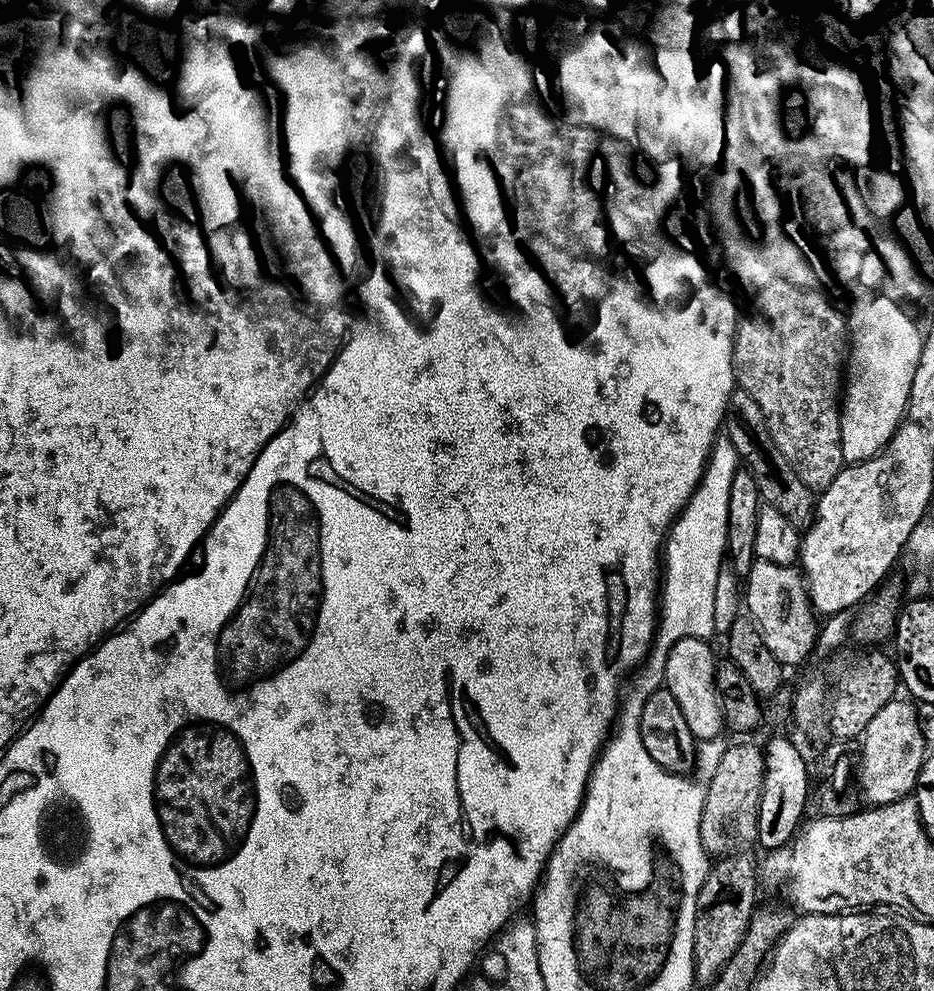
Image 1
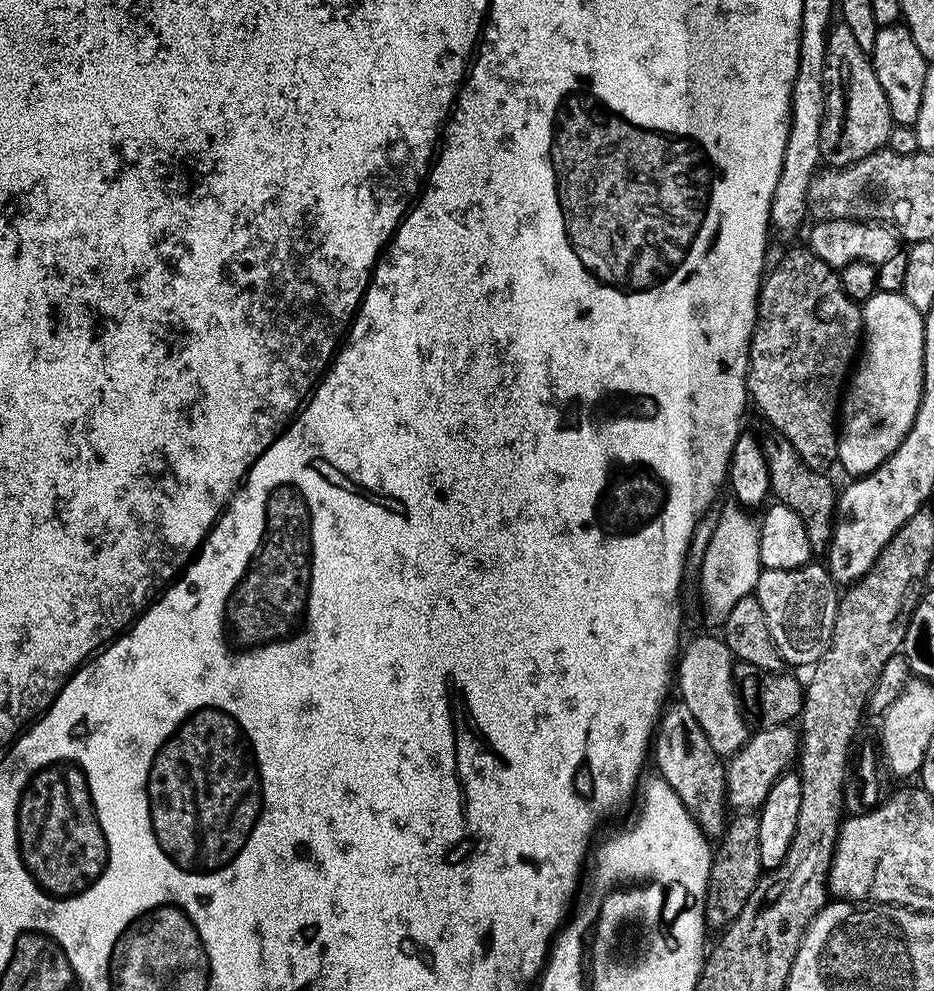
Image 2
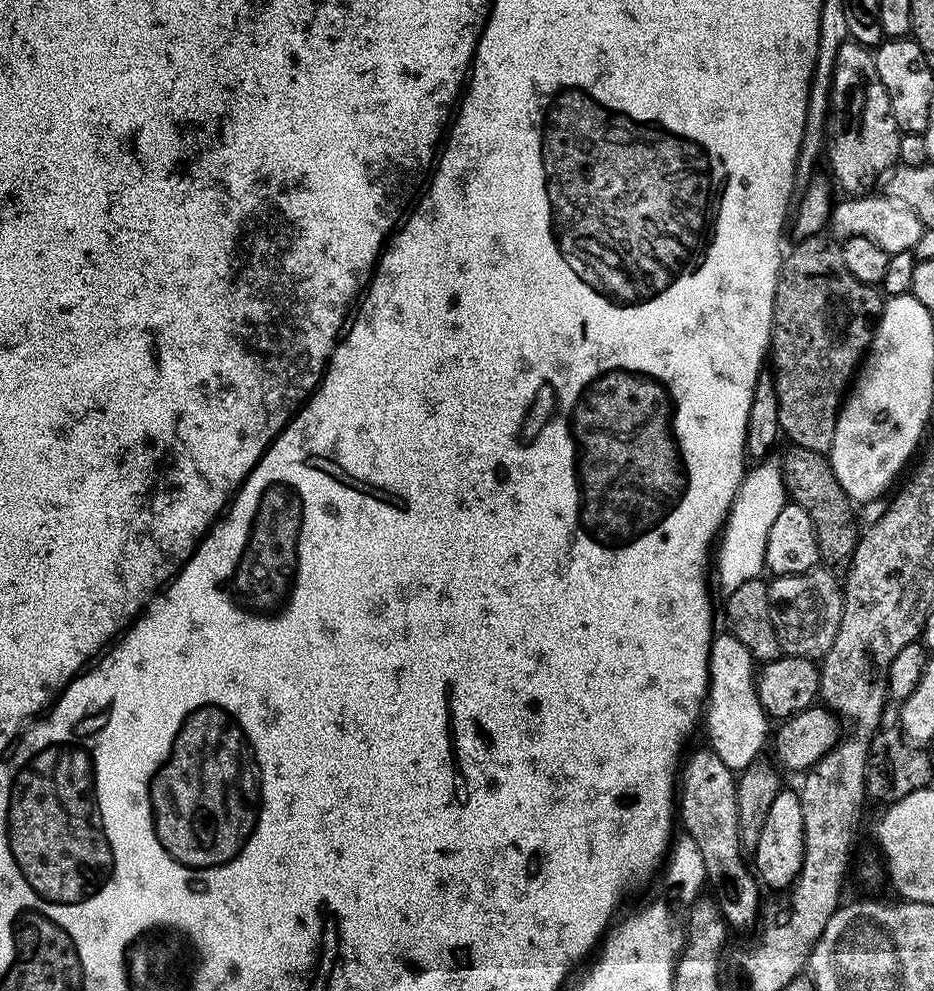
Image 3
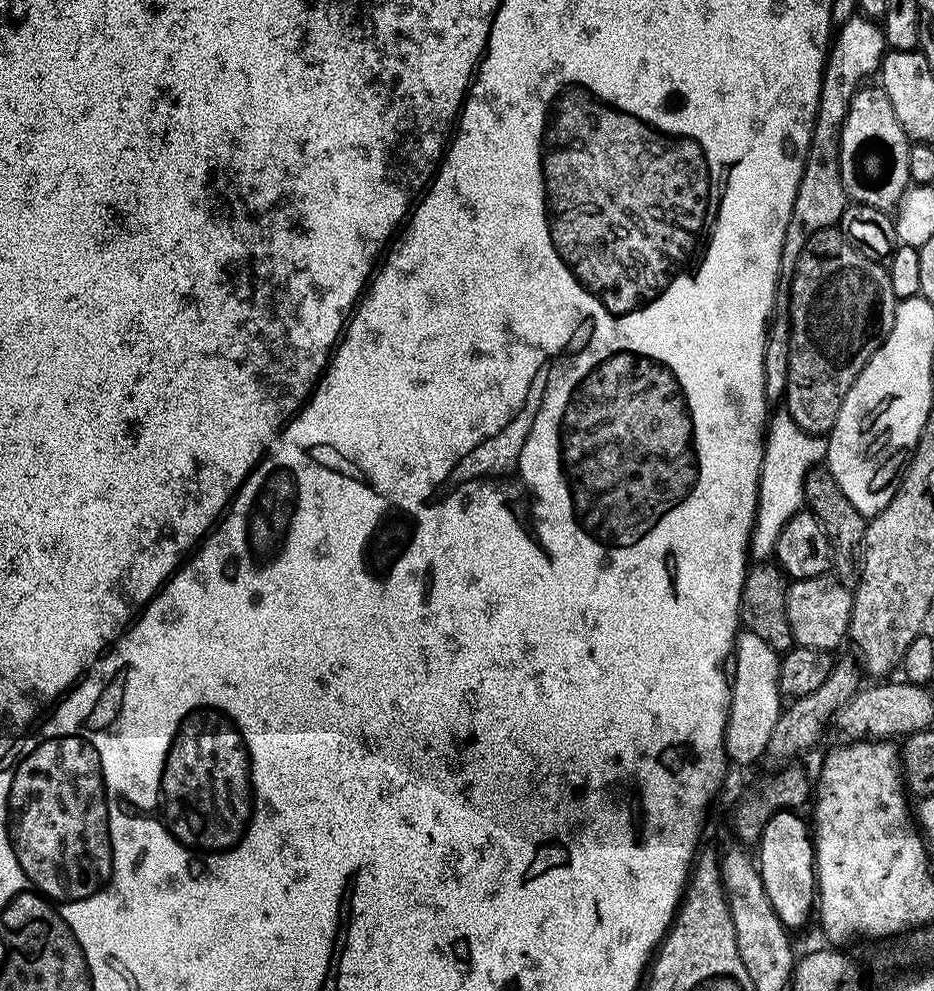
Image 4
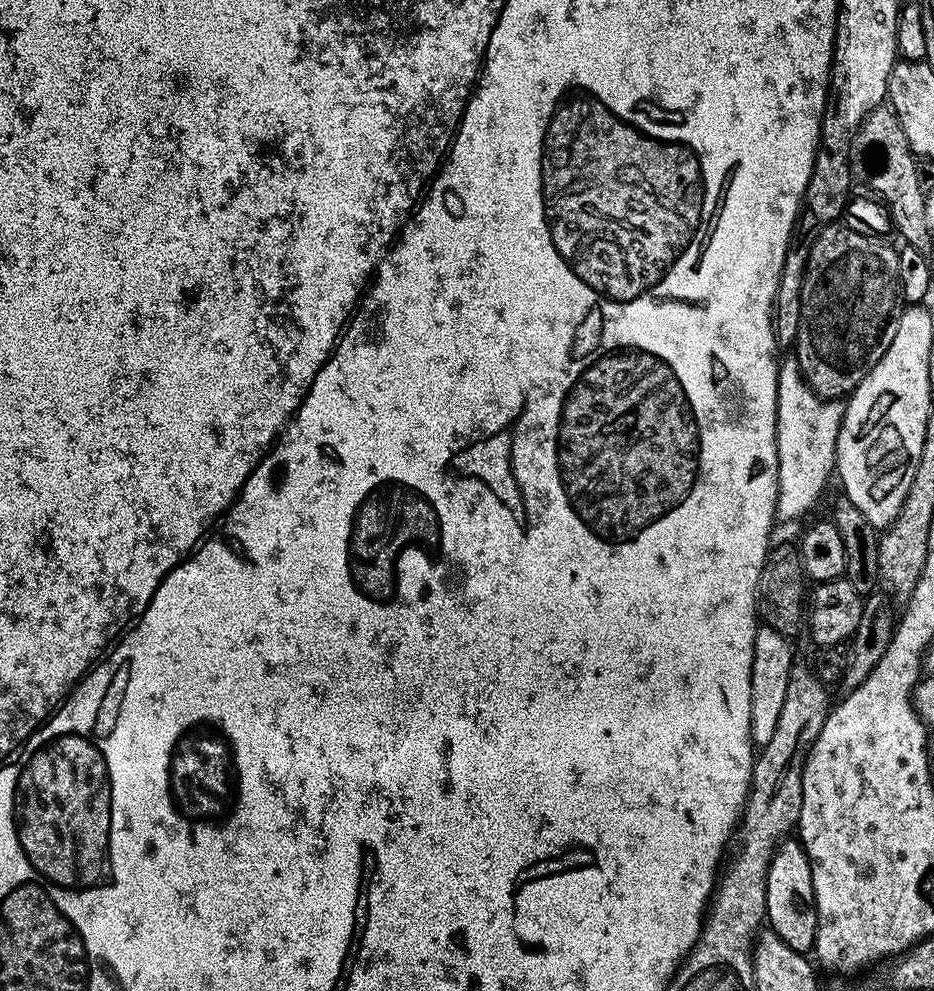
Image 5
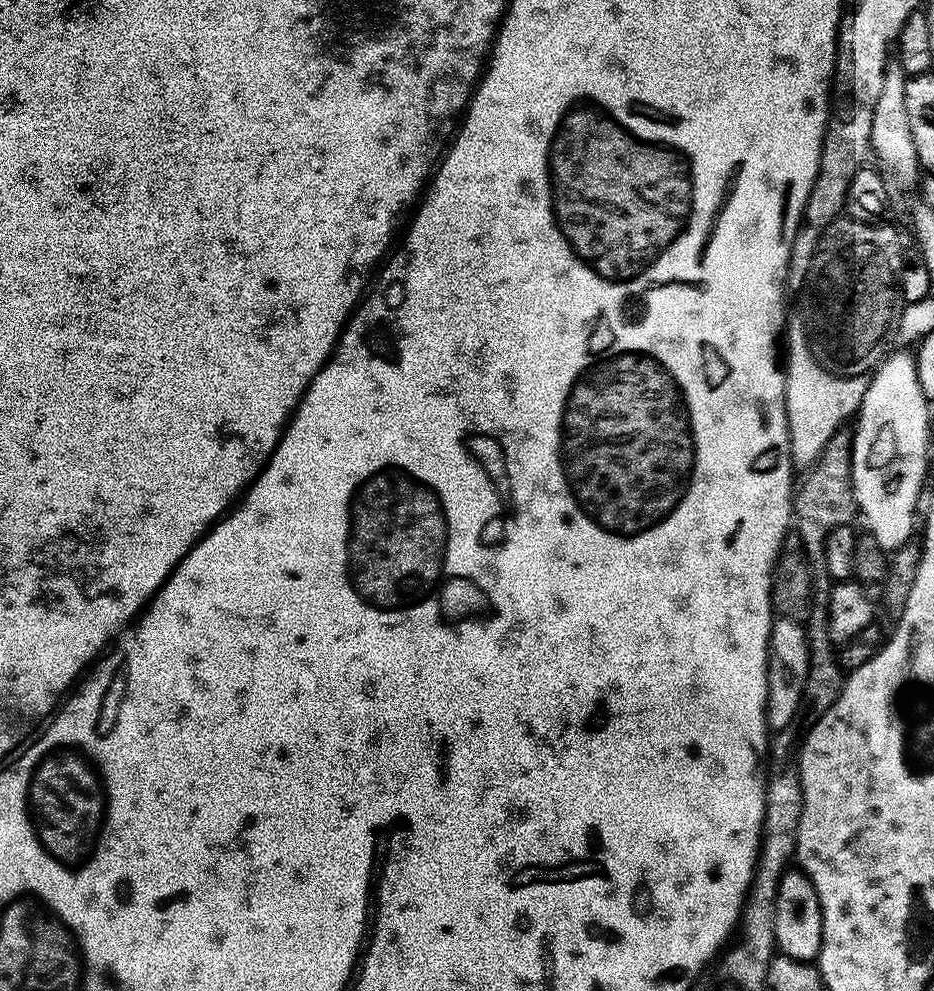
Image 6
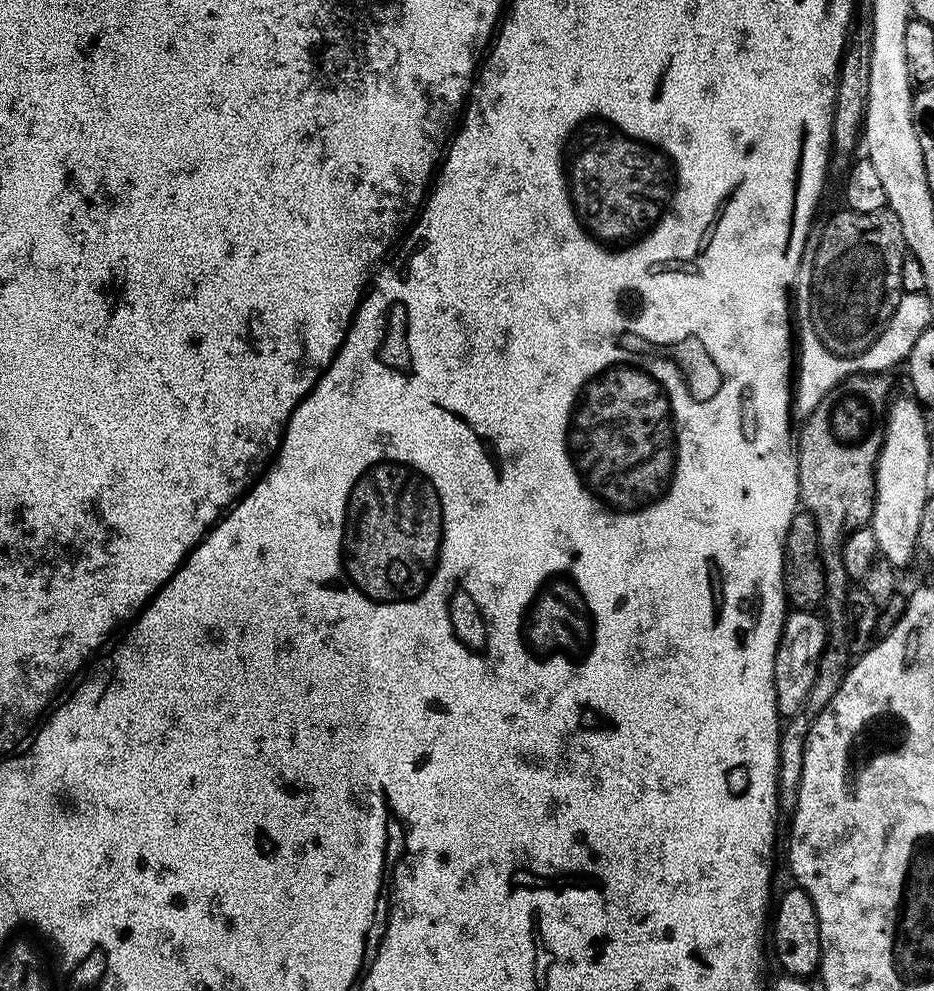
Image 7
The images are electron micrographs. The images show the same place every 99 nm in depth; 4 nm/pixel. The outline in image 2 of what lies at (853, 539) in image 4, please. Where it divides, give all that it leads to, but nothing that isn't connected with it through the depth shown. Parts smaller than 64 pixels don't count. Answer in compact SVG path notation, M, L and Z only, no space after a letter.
M766 428L766 431L761 431L759 437L764 457L767 458L767 466L770 468L771 495L779 503L790 506L802 518L813 555L825 555L835 524L837 487L833 486L823 471L806 466L801 456L794 450L794 446L791 446L780 431Z

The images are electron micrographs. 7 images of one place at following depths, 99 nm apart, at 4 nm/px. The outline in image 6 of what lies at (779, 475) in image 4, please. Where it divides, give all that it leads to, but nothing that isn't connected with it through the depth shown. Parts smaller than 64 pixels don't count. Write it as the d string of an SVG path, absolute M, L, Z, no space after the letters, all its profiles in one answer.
M802 330L790 332L786 336L786 344L788 340L788 364L786 360L786 375L784 377L784 401L788 411L790 454L792 455L793 465L797 469L808 470L824 453L832 435L845 427L844 420L851 421L859 412L862 398L866 398L869 377L867 375L838 376L835 372L827 372L823 364L819 364L813 358L812 351L808 349L808 335Z

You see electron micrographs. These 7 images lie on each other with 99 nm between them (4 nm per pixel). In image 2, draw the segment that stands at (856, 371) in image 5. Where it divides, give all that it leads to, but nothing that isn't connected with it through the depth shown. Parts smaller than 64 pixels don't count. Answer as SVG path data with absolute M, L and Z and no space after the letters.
M801 246L793 252L788 252L776 264L776 269L769 271L763 277L760 286L760 298L756 302L756 325L752 331L750 338L750 346L748 347L748 394L751 403L760 407L760 412L769 420L767 422L773 429L776 429L789 440L794 450L801 456L802 462L810 468L819 470L828 470L831 464L837 463L836 445L838 443L838 409L842 404L842 393L846 388L846 381L850 376L850 369L853 367L854 361L858 356L858 349L861 347L862 329L864 326L864 317L862 308L857 301L852 300L846 294L846 290L842 290L842 282L840 281L840 273L837 269L831 268L826 262L822 262L822 258L818 258L807 247Z

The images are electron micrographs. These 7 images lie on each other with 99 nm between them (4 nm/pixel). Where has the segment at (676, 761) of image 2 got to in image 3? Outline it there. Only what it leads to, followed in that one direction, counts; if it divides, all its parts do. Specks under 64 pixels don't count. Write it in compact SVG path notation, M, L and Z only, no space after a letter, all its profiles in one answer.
M704 747L685 759L678 786L678 818L683 831L698 846L711 895L720 905L729 929L748 928L757 923L762 911L762 885L753 869L744 861L745 849L738 834L736 774L710 748Z

